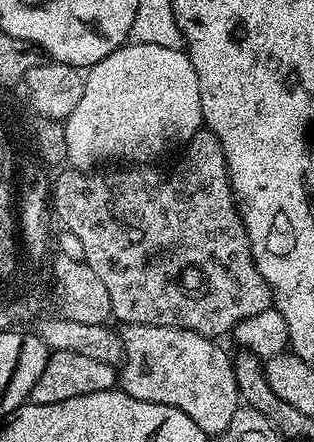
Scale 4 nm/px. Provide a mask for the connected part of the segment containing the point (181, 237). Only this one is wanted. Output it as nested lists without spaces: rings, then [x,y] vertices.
[[[203,127],[198,130],[196,135],[192,135],[190,141],[186,142],[181,153],[182,158],[171,169],[114,167],[111,168],[114,169],[111,173],[102,173],[106,171],[63,168],[52,181],[52,213],[54,217],[56,215],[63,221],[62,225],[66,231],[80,239],[80,244],[84,247],[83,261],[88,267],[92,267],[92,271],[96,271],[96,276],[104,282],[110,300],[110,311],[115,322],[122,321],[123,326],[175,325],[178,329],[191,329],[193,333],[202,333],[211,339],[218,339],[221,338],[221,333],[229,334],[241,320],[271,308],[272,298],[268,283],[264,279],[264,275],[260,275],[254,262],[246,228],[238,213],[238,205],[234,202],[234,192],[230,186],[230,176],[224,159],[224,151],[220,147],[220,139],[216,139],[216,135],[211,129]]]

